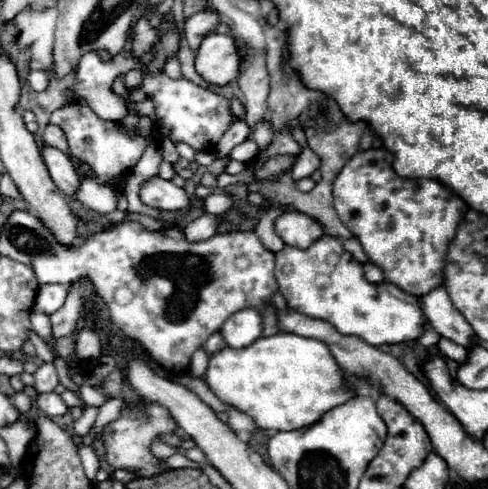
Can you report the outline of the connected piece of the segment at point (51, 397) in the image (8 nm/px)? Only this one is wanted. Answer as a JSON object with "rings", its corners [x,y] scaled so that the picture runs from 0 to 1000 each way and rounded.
{"rings":[[[82,804],[74,812],[74,828],[78,828],[82,840],[90,840],[102,853],[123,853],[123,849],[131,849],[139,840],[135,824],[115,804]]]}

